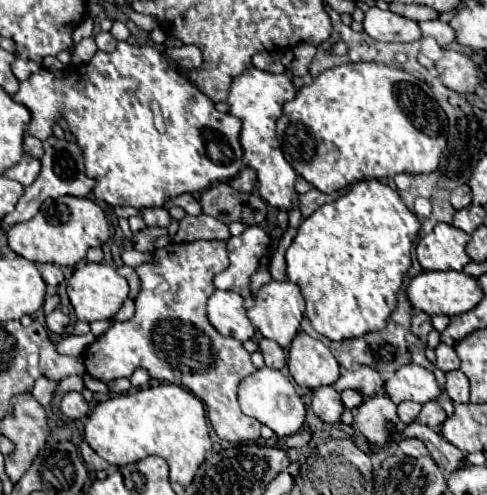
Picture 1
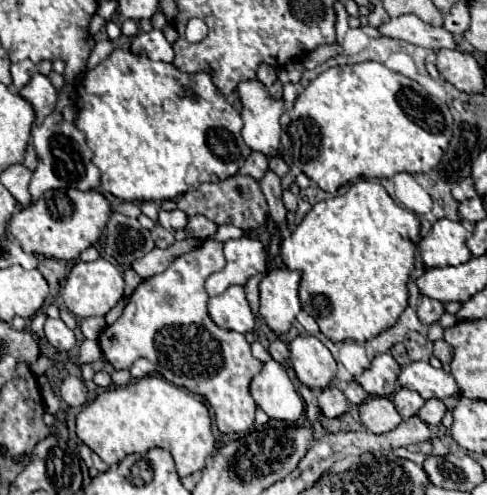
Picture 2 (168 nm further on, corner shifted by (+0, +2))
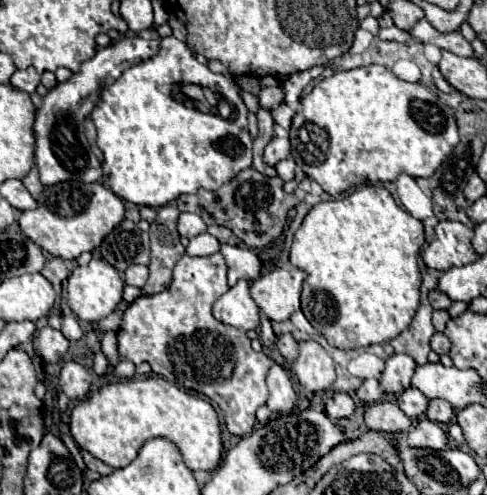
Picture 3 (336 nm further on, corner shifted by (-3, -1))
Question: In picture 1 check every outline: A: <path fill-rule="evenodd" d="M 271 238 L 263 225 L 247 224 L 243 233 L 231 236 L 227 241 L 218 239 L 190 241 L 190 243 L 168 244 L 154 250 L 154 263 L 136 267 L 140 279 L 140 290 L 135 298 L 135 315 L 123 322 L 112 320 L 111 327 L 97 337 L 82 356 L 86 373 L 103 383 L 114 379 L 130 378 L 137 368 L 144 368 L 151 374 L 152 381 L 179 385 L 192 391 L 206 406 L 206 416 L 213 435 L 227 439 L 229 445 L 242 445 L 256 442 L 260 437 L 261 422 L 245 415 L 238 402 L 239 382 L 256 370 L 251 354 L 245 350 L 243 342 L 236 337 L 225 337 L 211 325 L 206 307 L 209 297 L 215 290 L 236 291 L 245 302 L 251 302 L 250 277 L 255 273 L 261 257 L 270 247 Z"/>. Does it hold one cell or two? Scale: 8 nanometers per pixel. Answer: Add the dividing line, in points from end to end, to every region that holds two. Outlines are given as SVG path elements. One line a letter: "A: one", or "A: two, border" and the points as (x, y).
A: two, border (226, 242), (228, 264), (212, 279), (212, 285), (216, 289)

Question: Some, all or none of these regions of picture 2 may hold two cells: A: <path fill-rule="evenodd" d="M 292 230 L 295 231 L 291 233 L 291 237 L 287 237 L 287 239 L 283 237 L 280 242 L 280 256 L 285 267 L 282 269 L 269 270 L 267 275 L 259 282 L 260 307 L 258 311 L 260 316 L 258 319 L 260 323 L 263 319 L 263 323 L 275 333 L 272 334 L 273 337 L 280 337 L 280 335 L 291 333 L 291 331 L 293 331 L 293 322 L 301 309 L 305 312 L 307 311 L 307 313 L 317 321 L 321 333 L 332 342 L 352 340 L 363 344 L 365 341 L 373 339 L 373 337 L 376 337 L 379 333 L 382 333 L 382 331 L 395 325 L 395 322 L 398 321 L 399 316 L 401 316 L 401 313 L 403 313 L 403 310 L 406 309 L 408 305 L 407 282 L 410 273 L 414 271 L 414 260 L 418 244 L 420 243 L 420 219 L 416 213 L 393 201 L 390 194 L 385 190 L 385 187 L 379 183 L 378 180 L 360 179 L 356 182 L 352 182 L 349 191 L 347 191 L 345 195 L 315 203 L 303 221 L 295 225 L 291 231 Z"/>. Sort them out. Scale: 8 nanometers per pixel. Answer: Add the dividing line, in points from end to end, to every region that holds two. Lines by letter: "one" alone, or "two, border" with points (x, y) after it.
A: two, border (285, 268), (300, 272), (301, 277), (297, 293), (302, 308)

